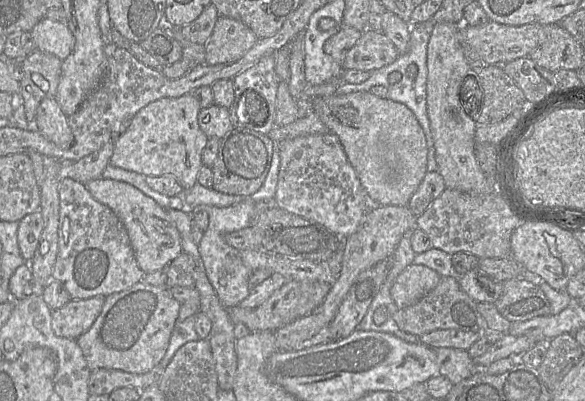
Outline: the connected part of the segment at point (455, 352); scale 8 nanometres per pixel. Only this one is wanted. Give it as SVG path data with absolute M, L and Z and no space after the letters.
M432 347L439 364L439 375L447 377L453 384L472 376L477 365L466 350L451 347Z

